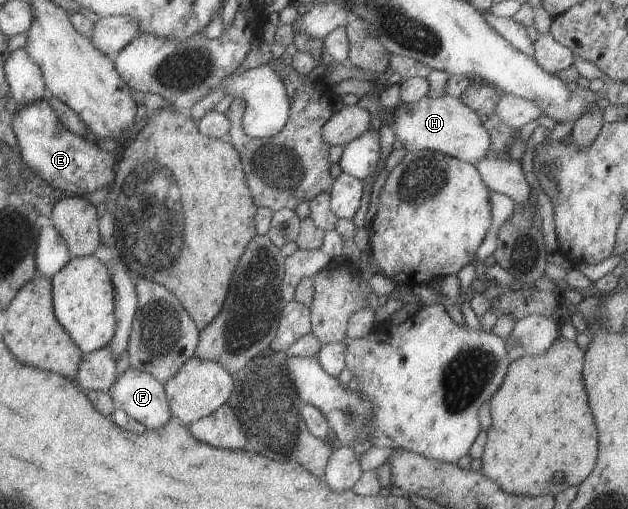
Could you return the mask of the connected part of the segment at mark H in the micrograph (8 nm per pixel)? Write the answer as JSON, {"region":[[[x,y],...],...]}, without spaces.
{"region":[[[448,94],[437,98],[422,95],[413,103],[400,100],[392,111],[392,122],[387,126],[394,133],[394,140],[398,139],[408,153],[428,149],[473,164],[485,157],[489,149],[488,133],[476,113],[462,104],[460,99]]]}

